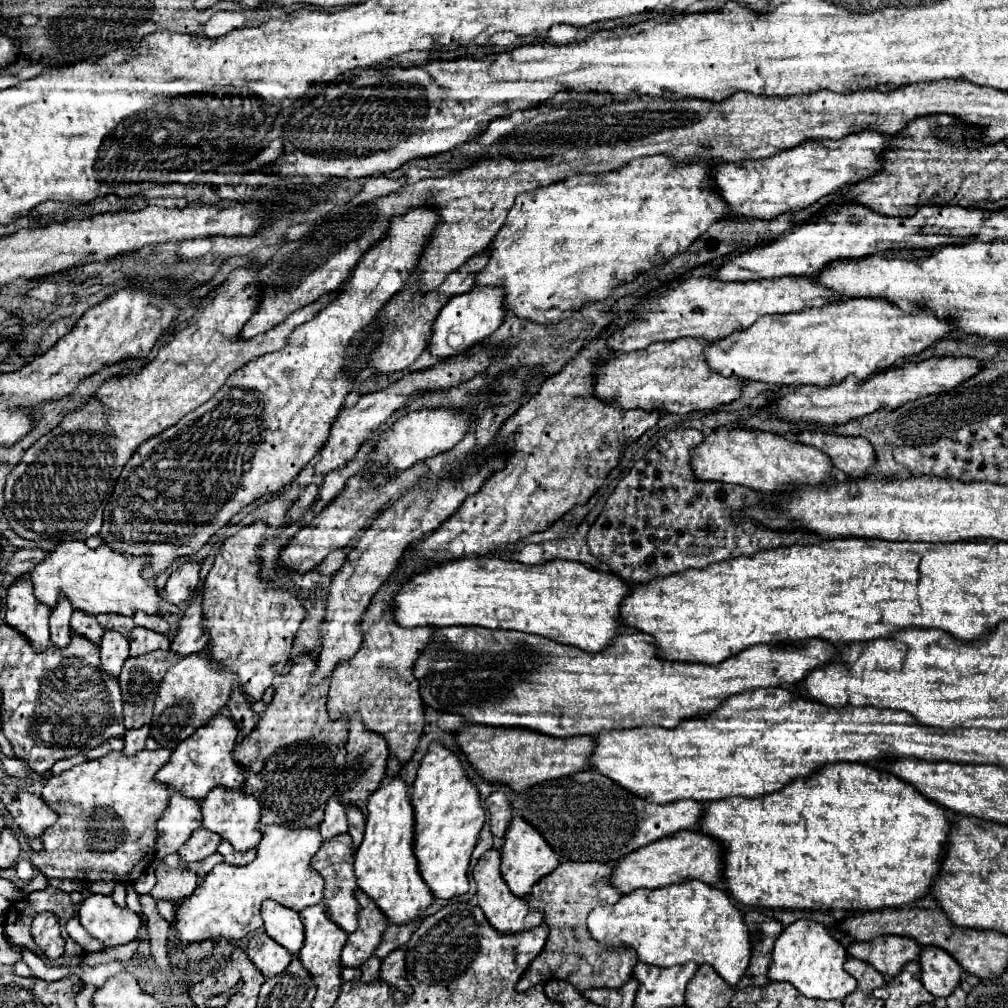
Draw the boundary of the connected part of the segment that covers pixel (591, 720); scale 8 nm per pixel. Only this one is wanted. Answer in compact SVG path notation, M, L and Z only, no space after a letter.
M469 626L437 628L429 644L413 664L413 676L419 682L419 692L425 706L455 712L465 716L467 722L485 724L495 728L527 728L547 736L567 738L577 734L595 736L605 730L621 730L635 726L663 726L675 728L681 720L693 718L715 710L725 698L757 688L769 686L795 686L811 670L823 666L837 656L837 648L825 640L805 640L801 644L757 644L723 660L721 664L689 664L669 662L657 658L657 648L651 636L643 632L625 632L613 648L605 652L581 652L565 644L555 644L549 638L515 632L515 630L489 630Z

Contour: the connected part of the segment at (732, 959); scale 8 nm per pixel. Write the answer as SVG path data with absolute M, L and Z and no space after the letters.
M687 880L657 890L633 890L617 904L599 906L587 918L587 928L607 948L633 948L639 962L651 966L677 966L685 962L709 964L735 986L747 972L751 944L743 914L733 906L725 890L715 890L699 880Z

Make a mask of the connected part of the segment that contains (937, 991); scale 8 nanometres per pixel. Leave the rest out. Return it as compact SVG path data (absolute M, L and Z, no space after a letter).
M923 946L919 954L921 966L921 984L935 996L947 998L961 982L961 966L941 948Z

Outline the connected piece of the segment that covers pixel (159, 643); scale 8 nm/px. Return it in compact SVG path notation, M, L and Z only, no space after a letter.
M133 628L131 636L129 636L129 644L131 644L129 656L143 656L153 650L167 650L171 642L167 636L163 636L159 632L153 632L147 628Z

